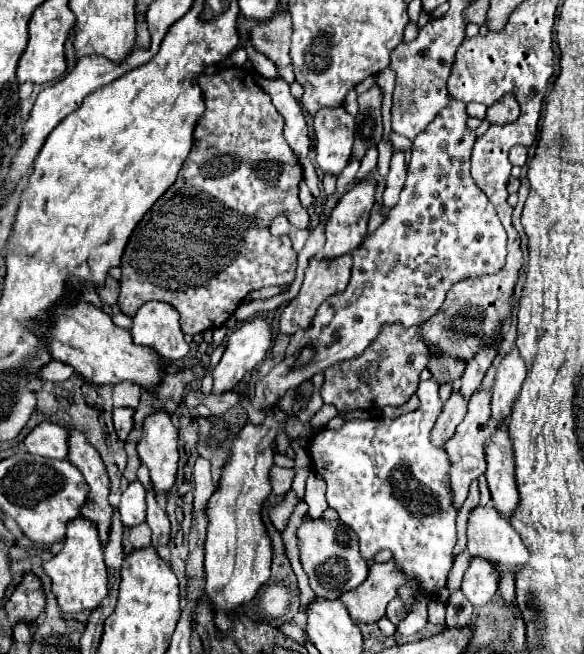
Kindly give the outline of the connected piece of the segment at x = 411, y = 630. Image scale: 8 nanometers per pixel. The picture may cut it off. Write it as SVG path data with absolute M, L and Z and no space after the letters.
M418 596L408 616L398 624L398 634L412 636L420 632L426 626L426 622L428 622L428 600L424 596Z

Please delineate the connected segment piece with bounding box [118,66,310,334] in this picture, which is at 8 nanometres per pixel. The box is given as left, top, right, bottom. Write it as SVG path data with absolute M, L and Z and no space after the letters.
M226 68L218 74L202 74L198 78L198 84L202 88L204 94L204 102L206 102L206 112L200 118L200 124L196 124L196 136L194 136L194 148L190 152L190 156L186 158L178 180L156 200L156 204L150 208L150 212L144 214L144 218L140 220L138 228L132 232L128 246L122 254L122 278L120 278L120 298L118 298L118 306L124 314L134 316L136 310L150 300L160 300L160 302L168 302L172 304L178 312L180 312L180 324L182 324L182 332L184 334L200 334L204 330L214 330L218 326L224 326L224 322L234 314L234 310L240 306L240 302L254 290L260 290L264 286L286 286L292 284L294 274L296 274L296 258L298 254L292 248L292 240L290 236L272 236L270 234L270 222L284 214L288 218L288 222L292 222L292 226L296 228L308 228L310 224L310 216L308 210L300 204L298 198L298 184L302 180L302 164L298 162L296 154L292 152L292 148L288 146L288 142L282 136L282 126L284 126L284 118L278 114L278 110L274 108L270 96L256 84L254 76L246 70L246 68Z

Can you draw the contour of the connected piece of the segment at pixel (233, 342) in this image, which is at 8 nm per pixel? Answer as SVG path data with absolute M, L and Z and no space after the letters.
M254 316L228 336L220 364L212 370L216 394L232 390L258 362L264 360L274 340L268 318Z

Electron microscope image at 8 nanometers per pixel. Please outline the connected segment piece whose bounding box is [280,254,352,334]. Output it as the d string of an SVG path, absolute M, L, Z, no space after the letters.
M352 254L348 256L338 256L336 260L322 260L322 258L312 258L306 272L304 272L304 282L298 292L298 296L284 306L282 316L280 316L280 332L284 334L294 334L298 328L308 328L312 322L312 316L316 314L318 306L332 294L342 292L348 286L350 280L350 268L352 268Z

